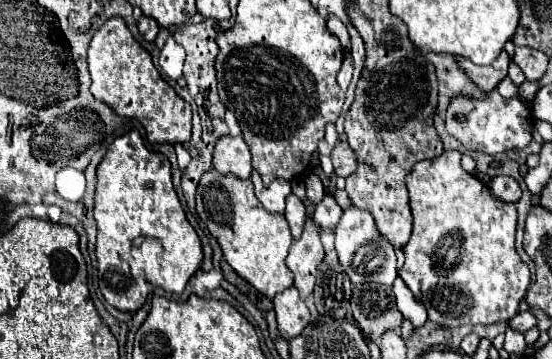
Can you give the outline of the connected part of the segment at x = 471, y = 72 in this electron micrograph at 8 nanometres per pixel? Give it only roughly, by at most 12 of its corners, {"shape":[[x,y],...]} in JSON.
{"shape":[[506,50],[488,64],[476,66],[458,58],[466,74],[490,92],[508,74],[510,56]]}

